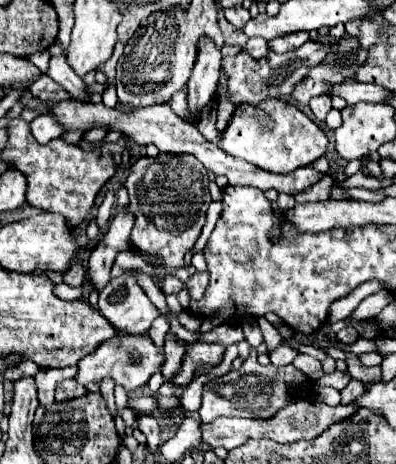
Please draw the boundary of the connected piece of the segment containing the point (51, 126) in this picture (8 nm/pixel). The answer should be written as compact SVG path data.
M46 116L34 118L30 122L30 130L40 144L48 144L50 140L60 138L64 134L64 128L60 128L60 124L56 124L56 120L48 120Z

